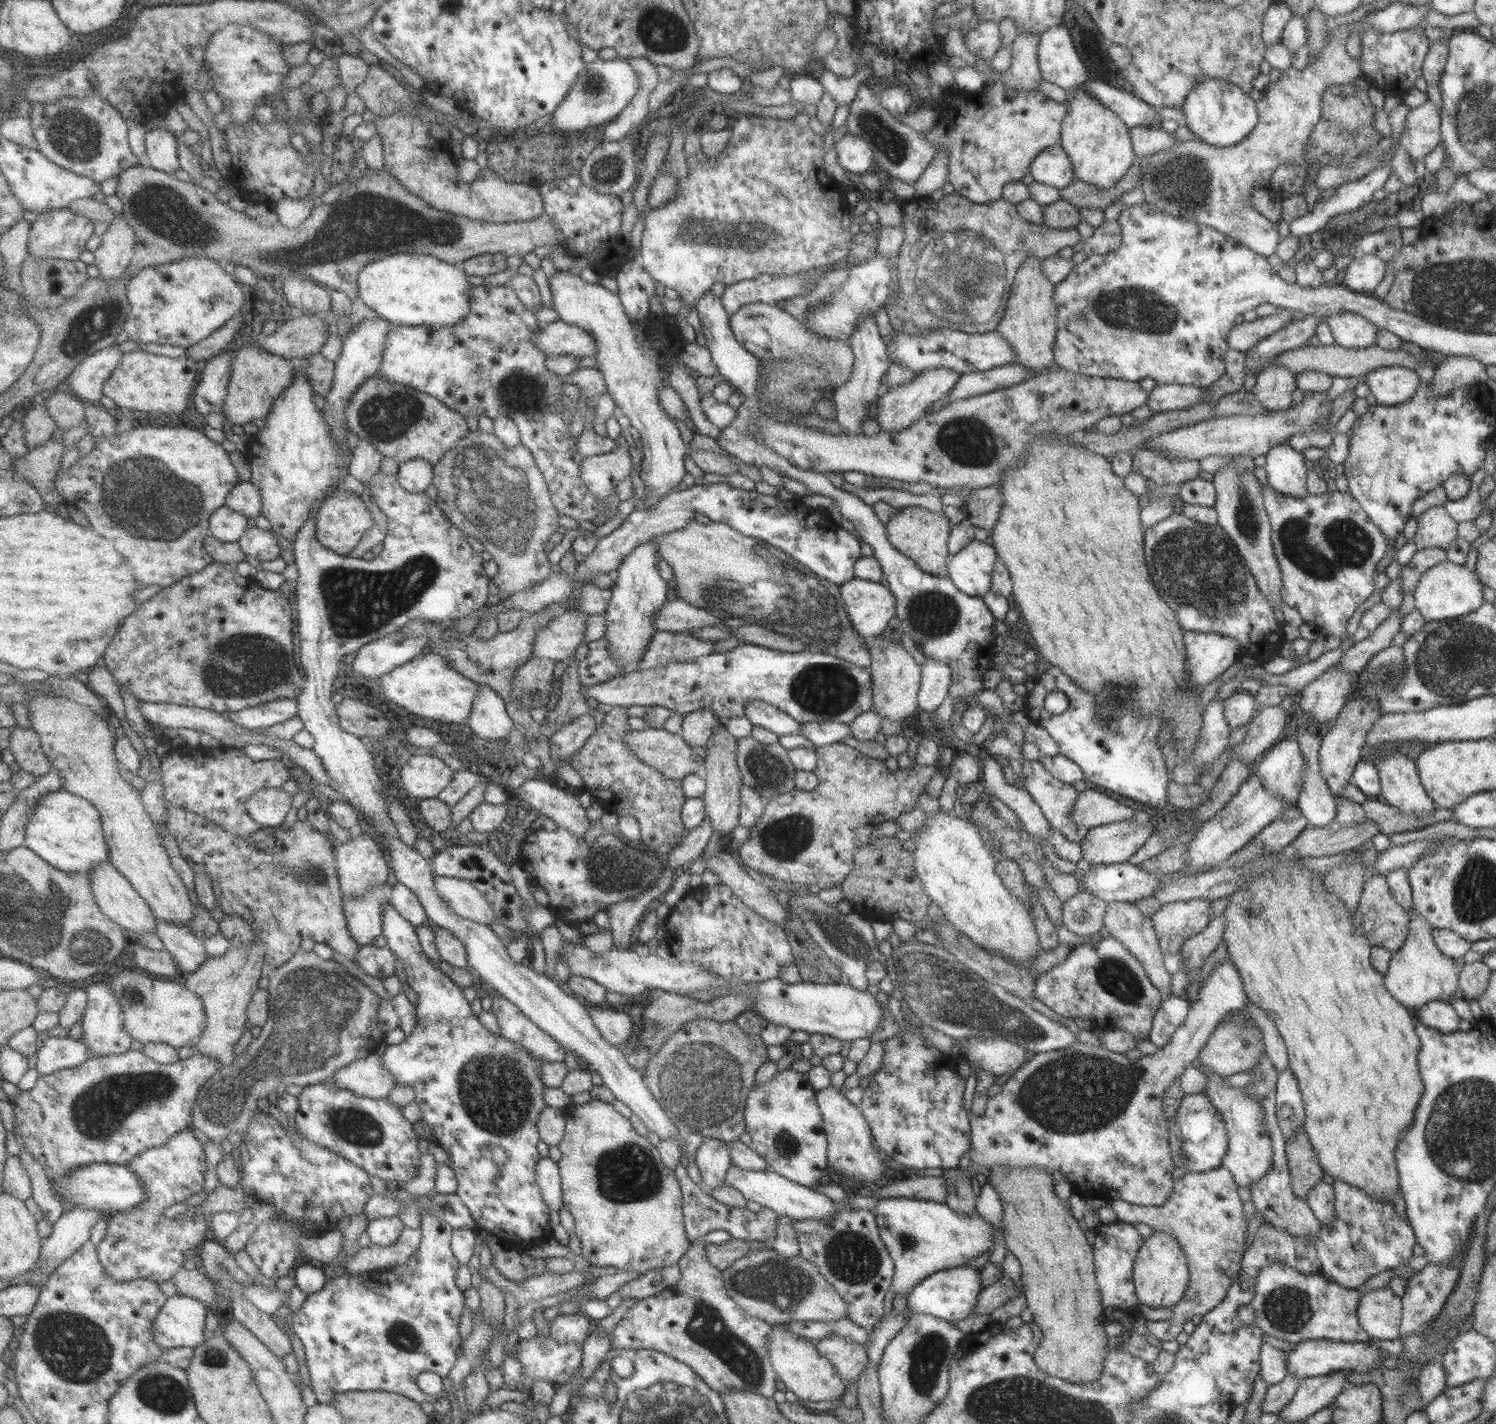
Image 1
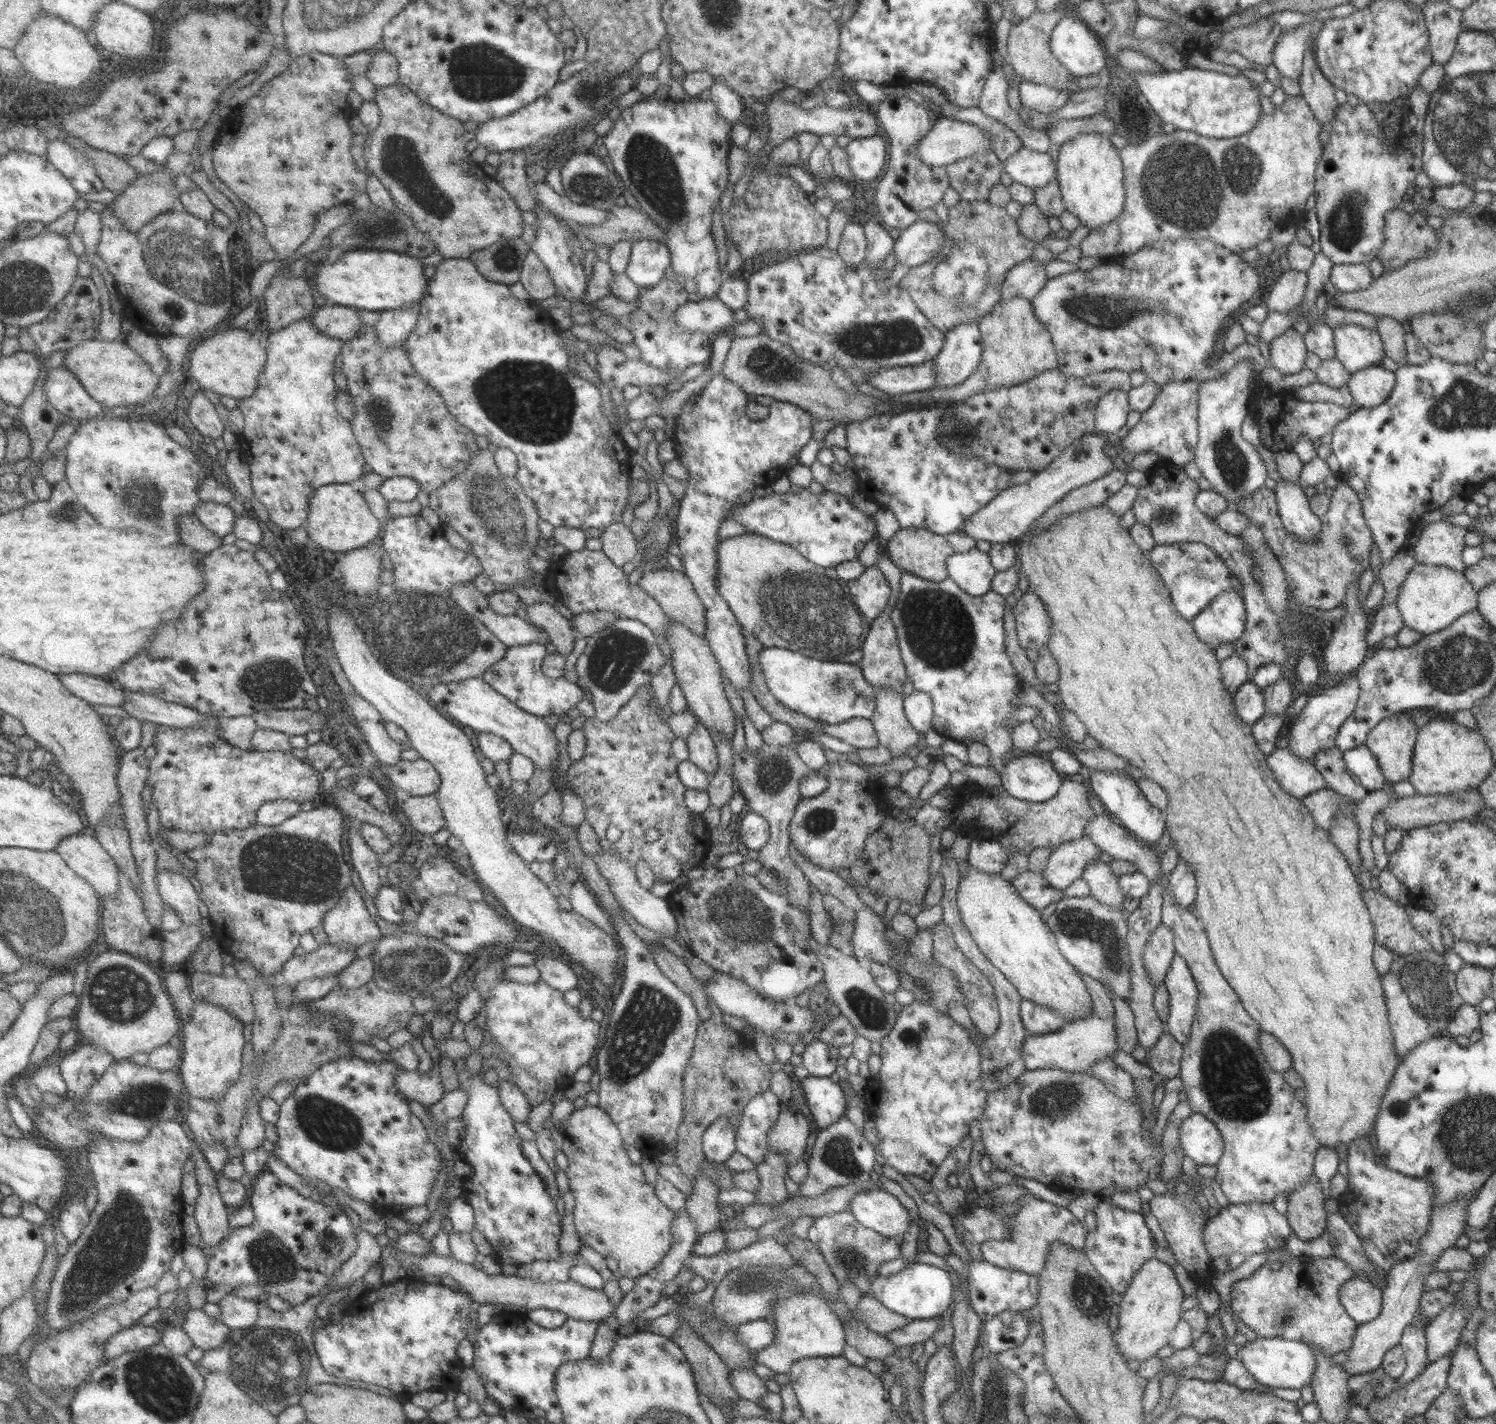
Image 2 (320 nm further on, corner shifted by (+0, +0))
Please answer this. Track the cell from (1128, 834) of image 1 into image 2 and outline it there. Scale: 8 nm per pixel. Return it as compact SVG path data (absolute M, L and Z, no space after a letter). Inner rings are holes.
M1087 837L1061 844L1051 851L1040 875L1051 888L1063 891L1080 878L1082 868L1087 863L1097 861L1100 852Z

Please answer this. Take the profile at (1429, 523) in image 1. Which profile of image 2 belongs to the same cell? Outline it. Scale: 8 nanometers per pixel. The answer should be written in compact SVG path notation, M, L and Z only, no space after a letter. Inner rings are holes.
M1444 517L1420 528L1416 534L1417 541L1409 549L1415 563L1445 566L1457 572L1466 569L1461 560L1461 552L1465 548L1463 536L1467 534L1465 527L1451 525Z

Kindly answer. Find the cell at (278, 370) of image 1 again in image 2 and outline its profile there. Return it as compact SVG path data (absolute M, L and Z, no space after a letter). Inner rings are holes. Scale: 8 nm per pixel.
M243 328L228 329L226 332L221 331L203 339L190 352L188 374L202 389L240 400L255 394L260 374L267 365L268 351L263 339Z

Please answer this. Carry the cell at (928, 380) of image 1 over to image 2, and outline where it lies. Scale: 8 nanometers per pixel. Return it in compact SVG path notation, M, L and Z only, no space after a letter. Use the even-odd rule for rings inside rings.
M963 322L945 332L943 347L933 359L935 387L950 387L963 382L979 366L982 336L978 322Z

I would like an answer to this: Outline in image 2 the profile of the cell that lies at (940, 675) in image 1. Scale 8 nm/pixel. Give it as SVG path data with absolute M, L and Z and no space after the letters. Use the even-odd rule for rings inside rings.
M914 690L902 702L906 721L919 733L932 729L932 702L928 694Z

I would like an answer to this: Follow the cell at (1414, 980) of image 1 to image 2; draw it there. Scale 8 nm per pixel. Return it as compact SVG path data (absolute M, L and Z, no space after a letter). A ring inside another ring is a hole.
M1433 949L1429 952L1395 956L1390 969L1380 975L1380 981L1387 1020L1393 1035L1394 1053L1399 1062L1421 1042L1447 1036L1447 1023L1464 1003L1456 991L1454 972L1445 966L1442 955Z

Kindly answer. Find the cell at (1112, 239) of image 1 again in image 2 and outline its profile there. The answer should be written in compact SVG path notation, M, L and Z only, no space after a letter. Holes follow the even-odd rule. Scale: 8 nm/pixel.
M1287 95L1285 101L1279 106L1275 106L1269 114L1262 113L1257 124L1241 137L1231 138L1207 138L1199 134L1195 134L1189 130L1175 129L1171 133L1159 134L1159 136L1151 136L1149 140L1137 144L1137 146L1125 145L1118 150L1119 158L1123 167L1123 186L1125 189L1124 209L1116 218L1118 229L1117 254L1133 254L1139 250L1145 243L1158 238L1190 238L1201 239L1209 238L1213 244L1218 244L1226 248L1229 252L1241 253L1243 250L1255 247L1258 242L1268 238L1268 234L1277 226L1284 226L1295 221L1295 216L1299 216L1299 212L1303 212L1305 208L1305 200L1314 194L1314 172L1321 156L1321 142L1317 134L1319 134L1321 124L1313 116L1308 104L1299 96Z

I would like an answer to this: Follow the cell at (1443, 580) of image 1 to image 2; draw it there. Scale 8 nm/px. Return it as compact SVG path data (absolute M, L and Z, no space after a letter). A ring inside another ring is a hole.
M1415 563L1406 574L1394 603L1404 626L1426 635L1449 626L1461 614L1475 609L1477 597L1462 572Z

